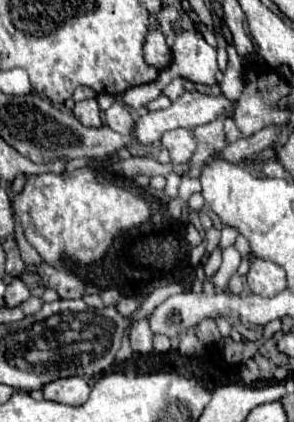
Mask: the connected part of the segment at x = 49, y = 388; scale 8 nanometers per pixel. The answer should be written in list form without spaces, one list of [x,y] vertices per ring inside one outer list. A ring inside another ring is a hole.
[[[60,378],[54,382],[48,382],[42,388],[42,394],[46,400],[54,400],[54,402],[62,402],[62,404],[70,404],[70,406],[80,406],[88,400],[90,394],[90,386],[84,378]]]

